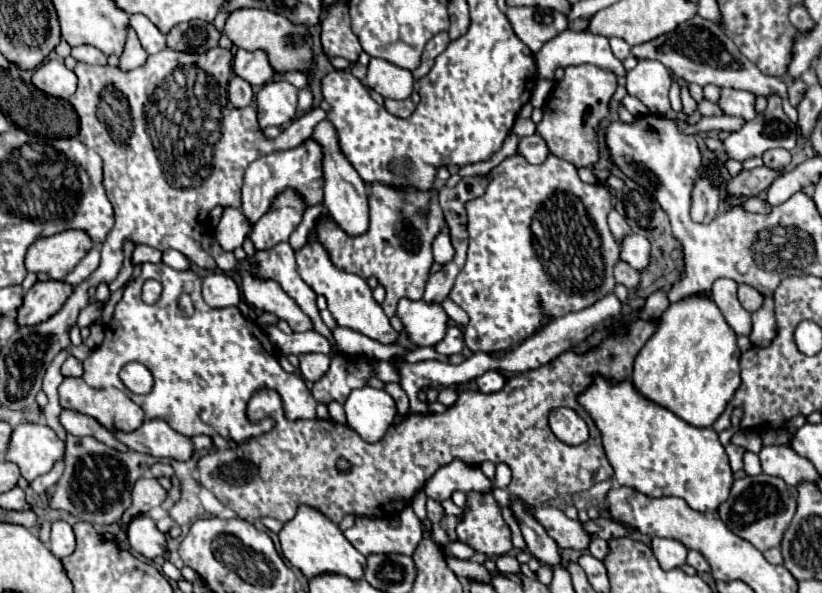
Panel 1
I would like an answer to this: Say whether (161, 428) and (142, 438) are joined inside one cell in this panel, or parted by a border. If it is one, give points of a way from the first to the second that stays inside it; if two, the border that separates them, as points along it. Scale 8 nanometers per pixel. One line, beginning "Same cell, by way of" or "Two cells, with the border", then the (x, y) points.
Same cell, by way of (152, 434)

